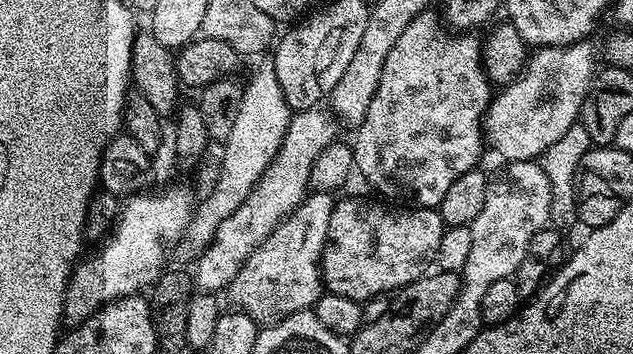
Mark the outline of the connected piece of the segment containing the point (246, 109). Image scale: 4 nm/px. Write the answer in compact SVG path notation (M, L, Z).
M267 75L247 82L238 119L234 119L234 131L230 131L227 141L222 145L222 160L228 164L228 181L224 181L224 185L228 185L228 189L236 189L236 197L248 197L248 192L258 183L280 149L289 120L290 110L276 77Z

